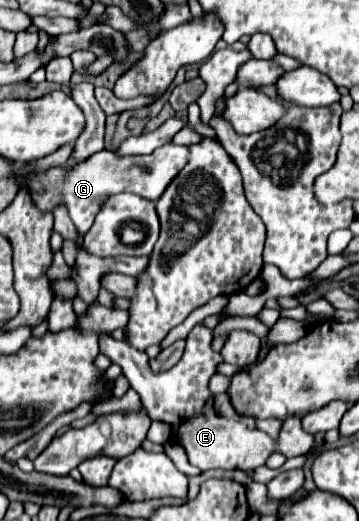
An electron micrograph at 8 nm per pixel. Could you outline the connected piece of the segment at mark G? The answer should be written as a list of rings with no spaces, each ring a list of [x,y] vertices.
[[[174,143],[160,147],[152,155],[136,155],[136,157],[116,157],[112,151],[104,149],[86,159],[84,163],[76,165],[72,171],[56,167],[40,173],[30,173],[22,177],[22,183],[30,183],[34,203],[42,211],[52,211],[54,205],[66,203],[78,235],[86,235],[86,231],[94,223],[94,217],[98,215],[102,201],[108,199],[112,193],[128,191],[144,199],[156,201],[162,195],[162,191],[166,191],[166,187],[174,181],[178,171],[186,167],[186,163],[188,163],[188,147],[180,147]]]

